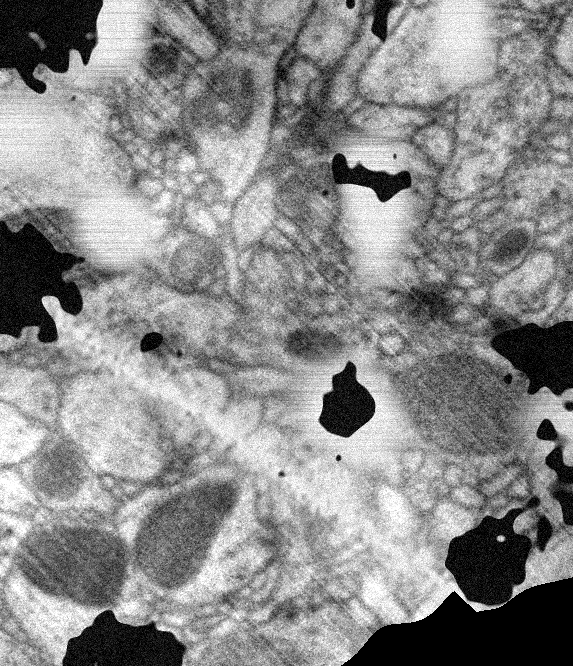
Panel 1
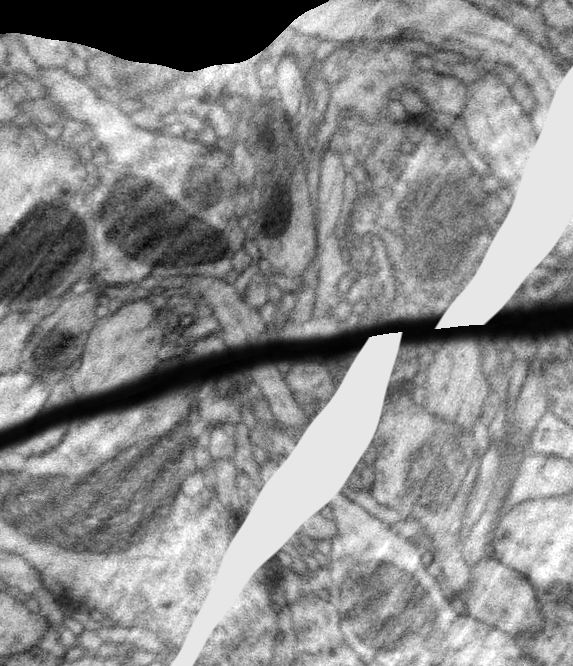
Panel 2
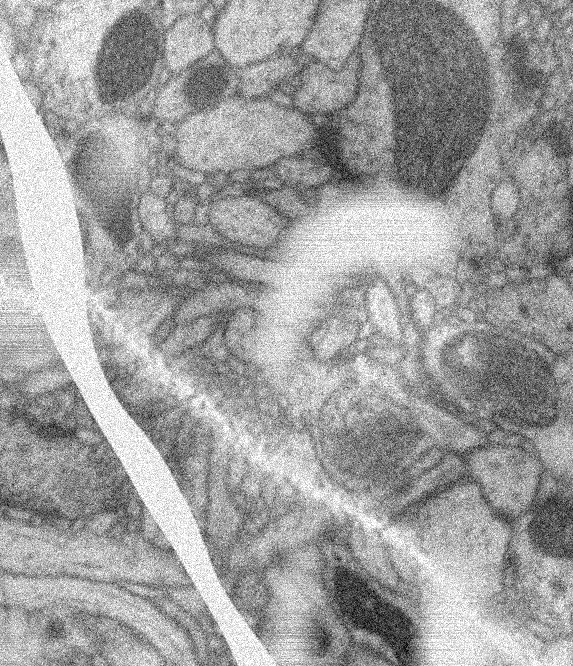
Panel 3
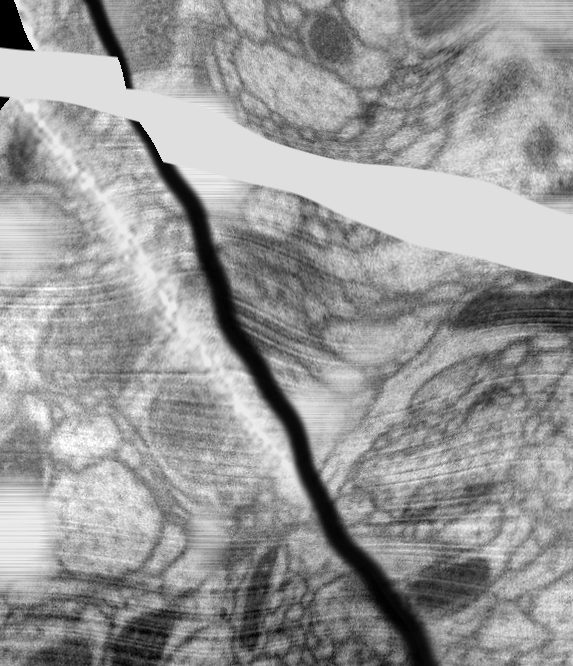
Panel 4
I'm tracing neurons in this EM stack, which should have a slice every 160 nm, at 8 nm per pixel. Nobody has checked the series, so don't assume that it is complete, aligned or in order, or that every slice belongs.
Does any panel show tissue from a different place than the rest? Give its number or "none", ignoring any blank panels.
none

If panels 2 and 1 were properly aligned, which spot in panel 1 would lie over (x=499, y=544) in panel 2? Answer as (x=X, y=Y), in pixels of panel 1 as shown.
(x=344, y=82)

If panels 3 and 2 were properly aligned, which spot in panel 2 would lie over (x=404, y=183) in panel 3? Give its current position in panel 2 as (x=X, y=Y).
(x=144, y=456)

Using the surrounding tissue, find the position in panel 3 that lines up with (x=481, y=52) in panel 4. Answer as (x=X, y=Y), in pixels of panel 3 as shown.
(x=117, y=128)

